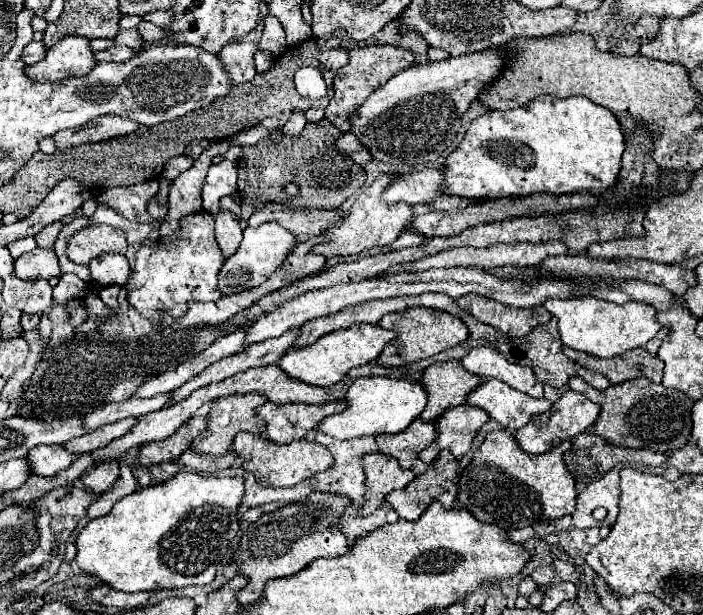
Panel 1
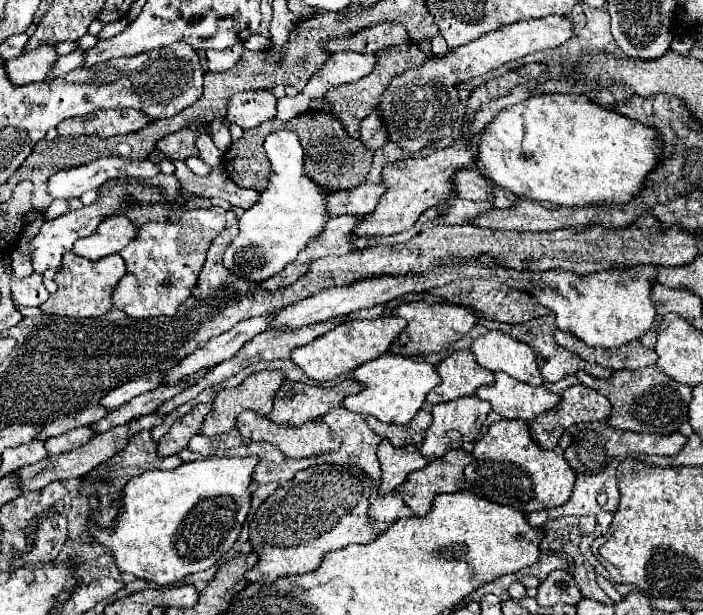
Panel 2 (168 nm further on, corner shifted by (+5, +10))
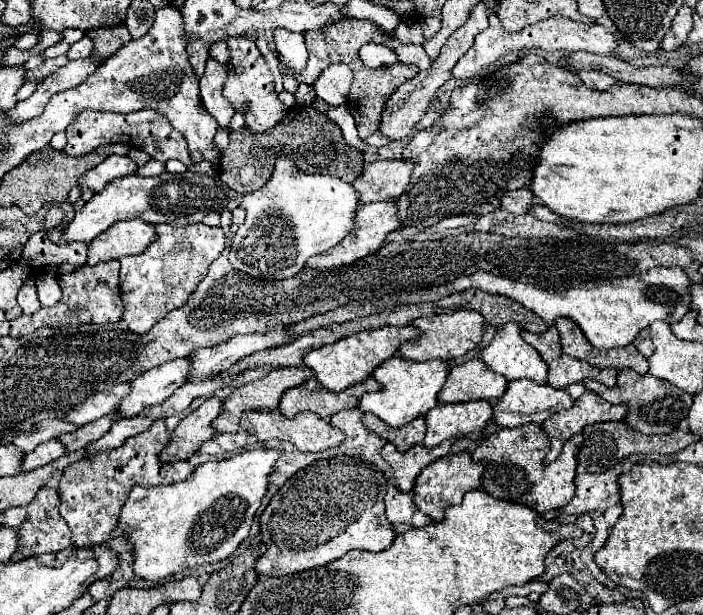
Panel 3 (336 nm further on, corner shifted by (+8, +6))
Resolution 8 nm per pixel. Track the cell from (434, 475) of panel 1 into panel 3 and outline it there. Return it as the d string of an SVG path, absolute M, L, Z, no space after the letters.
M468 452L448 454L448 456L442 456L440 460L432 462L430 466L426 466L422 470L422 474L418 476L416 486L414 486L414 500L416 500L418 510L428 514L434 522L442 522L444 520L444 508L448 508L452 504L460 504L462 496L468 490L480 488L484 468L486 468L486 462L474 462Z

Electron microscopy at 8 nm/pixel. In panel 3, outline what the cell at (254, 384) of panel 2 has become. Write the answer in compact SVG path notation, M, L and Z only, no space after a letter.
M282 368L282 370L272 370L270 374L266 374L264 378L256 380L256 382L250 382L250 384L244 384L240 388L236 388L226 400L224 400L224 406L222 406L222 414L214 420L214 428L218 432L230 432L234 434L238 430L238 422L240 422L240 416L248 410L276 410L278 408L278 402L282 398L282 394L294 386L300 386L304 384L308 378L312 378L314 372L310 368Z

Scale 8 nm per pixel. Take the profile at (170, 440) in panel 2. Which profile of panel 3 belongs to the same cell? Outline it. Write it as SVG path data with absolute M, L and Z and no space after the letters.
M208 398L202 402L198 410L188 414L180 420L176 430L172 432L172 438L162 452L162 462L174 462L174 460L188 460L192 454L200 450L200 446L216 436L216 430L212 428L212 420L220 414L222 400L220 398Z

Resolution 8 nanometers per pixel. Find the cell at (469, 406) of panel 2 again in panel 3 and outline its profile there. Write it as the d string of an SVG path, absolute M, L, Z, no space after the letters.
M470 400L460 404L438 404L426 414L424 446L434 448L452 438L452 454L468 450L468 446L482 434L486 422L492 420L492 406L488 400Z

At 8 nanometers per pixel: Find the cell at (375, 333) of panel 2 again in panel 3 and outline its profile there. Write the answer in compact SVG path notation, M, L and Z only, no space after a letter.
M384 326L384 328L378 328L378 330L364 330L364 332L358 332L350 338L344 338L344 340L338 340L330 346L322 346L318 350L312 350L306 358L304 358L304 364L314 370L314 376L316 380L326 388L326 390L332 390L332 392L342 392L358 382L364 382L368 376L372 376L372 372L382 364L386 362L388 358L394 356L394 352L402 346L402 342L406 340L414 340L422 336L422 330L414 328L414 326Z

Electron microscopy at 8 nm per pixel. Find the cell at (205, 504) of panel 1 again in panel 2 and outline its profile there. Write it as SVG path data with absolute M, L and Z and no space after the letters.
M255 456L249 458L209 458L185 462L175 470L151 470L141 476L135 476L125 484L121 492L119 512L111 524L111 528L101 528L97 522L87 520L87 534L93 542L109 548L113 554L115 566L133 574L135 578L143 578L157 586L169 586L181 582L185 576L207 570L215 566L223 554L237 542L241 526L251 508L249 482L253 468L257 464Z

